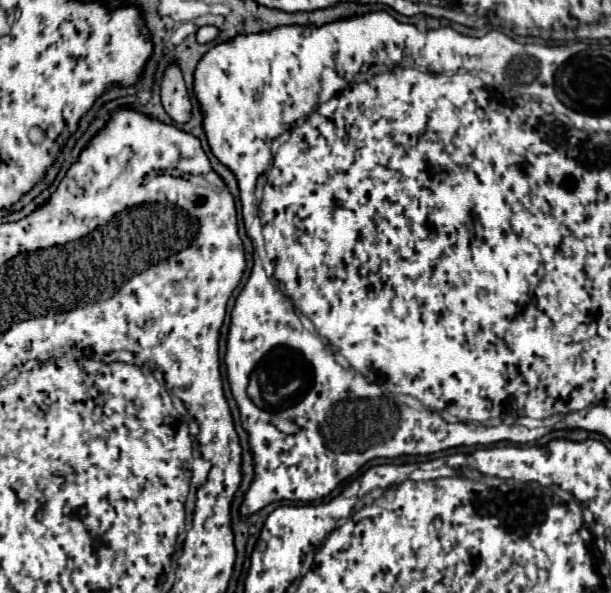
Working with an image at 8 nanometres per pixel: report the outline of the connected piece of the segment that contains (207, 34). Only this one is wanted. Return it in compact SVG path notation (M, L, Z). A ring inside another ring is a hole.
M204 26L197 31L197 41L200 44L212 42L219 35L219 30L214 26Z

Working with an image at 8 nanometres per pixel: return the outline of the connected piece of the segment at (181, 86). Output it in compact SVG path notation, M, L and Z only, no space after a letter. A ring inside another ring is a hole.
M176 63L165 71L163 83L161 83L161 101L165 111L177 121L187 123L191 119L191 99L183 81L182 72L179 71Z

